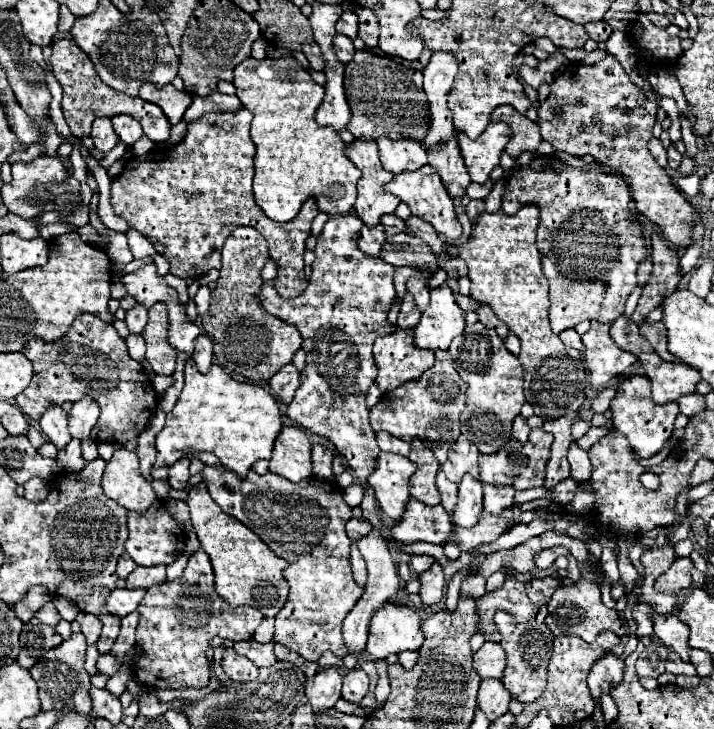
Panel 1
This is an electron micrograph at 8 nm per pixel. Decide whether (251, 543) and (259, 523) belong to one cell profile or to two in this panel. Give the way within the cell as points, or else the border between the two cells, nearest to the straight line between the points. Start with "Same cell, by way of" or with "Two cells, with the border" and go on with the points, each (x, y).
Two cells, with the border (222, 510), (237, 518), (245, 526), (248, 526), (277, 556), (287, 561)

